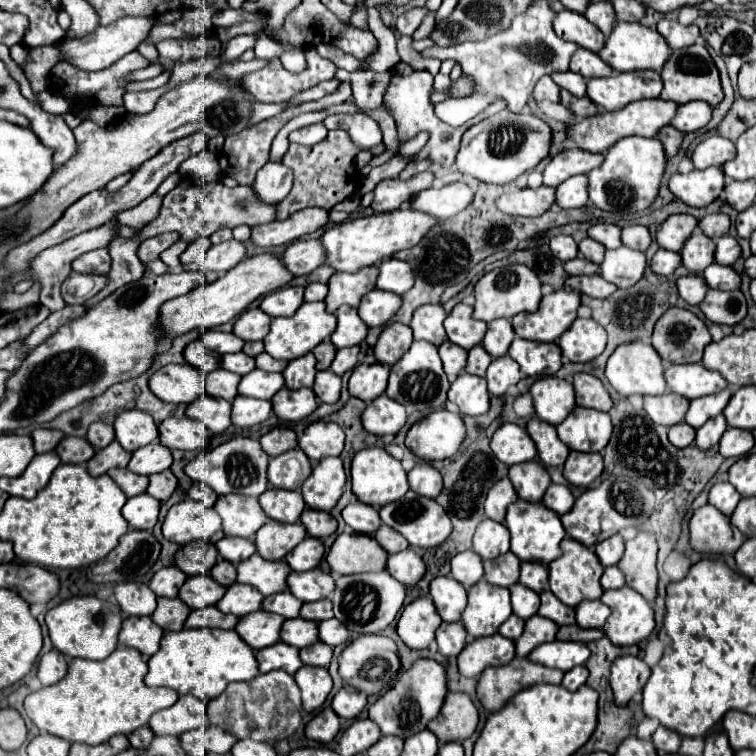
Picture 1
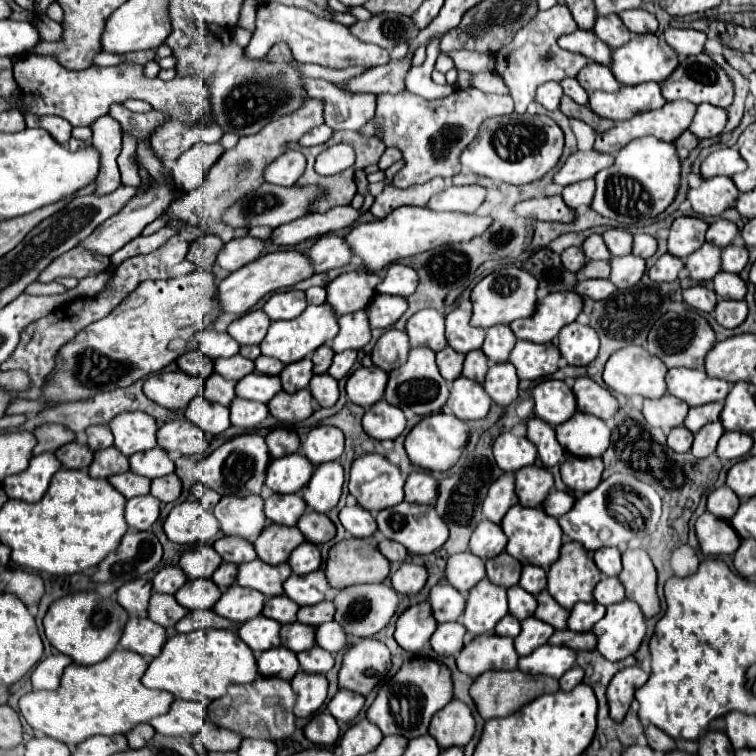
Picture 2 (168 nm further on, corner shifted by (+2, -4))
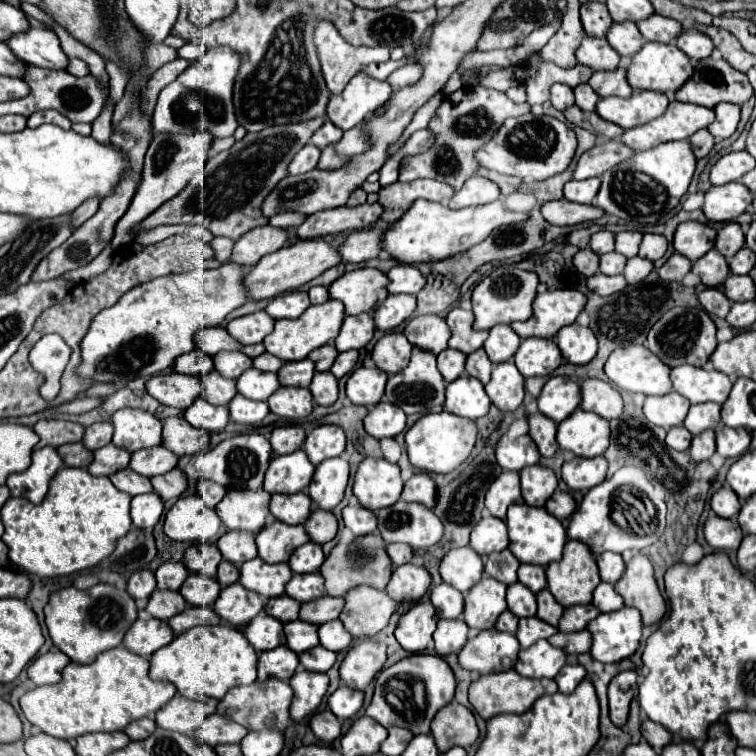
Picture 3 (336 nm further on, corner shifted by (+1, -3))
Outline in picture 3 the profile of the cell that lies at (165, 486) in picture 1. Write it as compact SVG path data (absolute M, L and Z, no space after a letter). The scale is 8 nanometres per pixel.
M172 469L160 477L152 477L152 487L154 491L164 499L174 499L174 497L180 497L184 491L186 491L186 477L180 469Z

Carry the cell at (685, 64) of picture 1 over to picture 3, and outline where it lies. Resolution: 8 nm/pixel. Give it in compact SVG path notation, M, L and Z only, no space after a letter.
M706 57L696 61L692 77L674 93L674 97L678 101L712 109L722 101L742 105L752 97L752 93L752 85L744 73L736 71L724 59Z

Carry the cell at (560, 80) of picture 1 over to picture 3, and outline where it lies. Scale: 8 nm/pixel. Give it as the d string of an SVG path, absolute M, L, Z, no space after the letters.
M578 85L574 87L574 97L576 97L576 105L582 109L582 111L594 111L596 103L598 103L598 95L592 91L590 85Z

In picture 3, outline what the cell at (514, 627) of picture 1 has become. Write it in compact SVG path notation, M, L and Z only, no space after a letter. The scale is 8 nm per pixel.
M504 611L504 613L498 617L496 629L498 629L498 631L506 631L506 633L516 633L516 629L518 629L518 617L512 615L510 611Z

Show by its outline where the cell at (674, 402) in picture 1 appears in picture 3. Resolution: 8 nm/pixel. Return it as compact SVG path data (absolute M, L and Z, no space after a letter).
M670 391L662 397L646 397L644 403L644 415L650 419L650 423L670 429L674 425L682 425L682 421L688 415L690 401L676 391Z

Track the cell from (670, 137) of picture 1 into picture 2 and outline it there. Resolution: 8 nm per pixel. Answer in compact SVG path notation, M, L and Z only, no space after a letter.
M683 132L683 134L675 140L675 146L677 146L679 158L681 158L681 160L685 160L685 158L691 154L691 150L695 150L695 148L697 148L697 144L699 144L699 140L697 140L691 132Z

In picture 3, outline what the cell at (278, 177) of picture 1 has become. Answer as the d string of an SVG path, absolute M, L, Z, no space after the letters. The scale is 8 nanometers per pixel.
M306 145L290 161L288 175L302 175L302 173L312 171L316 167L316 163L318 163L318 155L320 155L320 149L316 149L314 145Z

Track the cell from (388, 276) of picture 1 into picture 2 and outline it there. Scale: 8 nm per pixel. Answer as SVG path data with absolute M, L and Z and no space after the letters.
M391 264L385 272L383 282L377 286L377 292L391 296L411 296L419 284L417 272L407 264Z

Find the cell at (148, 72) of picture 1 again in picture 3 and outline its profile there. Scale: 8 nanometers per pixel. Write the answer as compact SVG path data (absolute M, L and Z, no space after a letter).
M186 43L186 45L178 51L178 57L186 59L186 61L198 61L200 55L202 55L200 47L196 47L196 45L192 45L192 43Z

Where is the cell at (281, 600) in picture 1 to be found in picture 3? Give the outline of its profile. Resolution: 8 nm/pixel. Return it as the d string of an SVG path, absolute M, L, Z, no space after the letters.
M280 595L280 597L272 597L266 601L266 607L264 611L272 617L276 617L278 621L282 623L288 623L288 621L296 621L298 619L298 609L300 609L300 603L290 599L288 595Z

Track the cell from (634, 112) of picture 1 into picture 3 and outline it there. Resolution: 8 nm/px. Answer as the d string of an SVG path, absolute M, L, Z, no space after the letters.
M672 101L664 115L644 123L644 125L626 129L624 135L620 137L620 141L634 151L642 151L642 149L658 145L662 141L688 139L694 131L708 127L712 123L712 119L714 119L714 111L708 107Z

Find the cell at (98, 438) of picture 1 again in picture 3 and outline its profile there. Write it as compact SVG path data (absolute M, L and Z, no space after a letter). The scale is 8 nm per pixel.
M108 421L90 425L84 433L84 439L82 439L84 447L90 451L96 451L96 449L108 445L110 441L112 441L112 423L108 423Z

